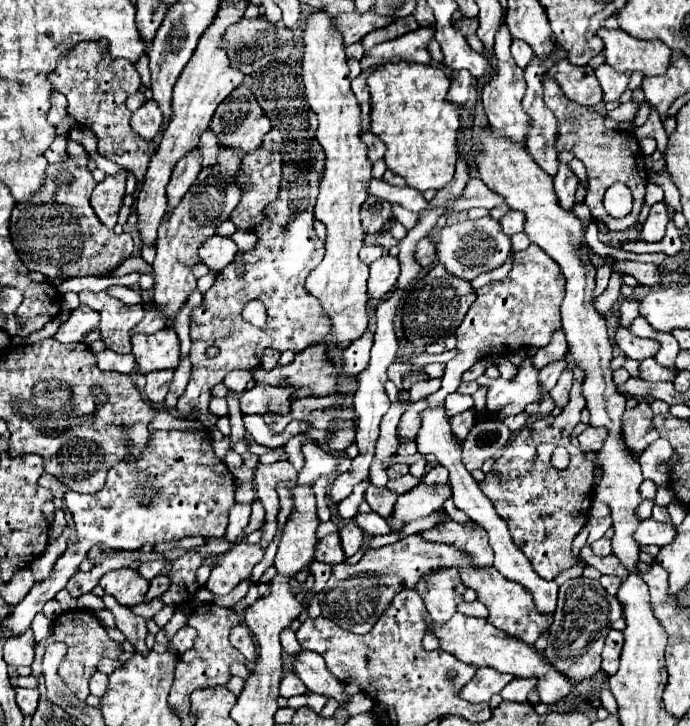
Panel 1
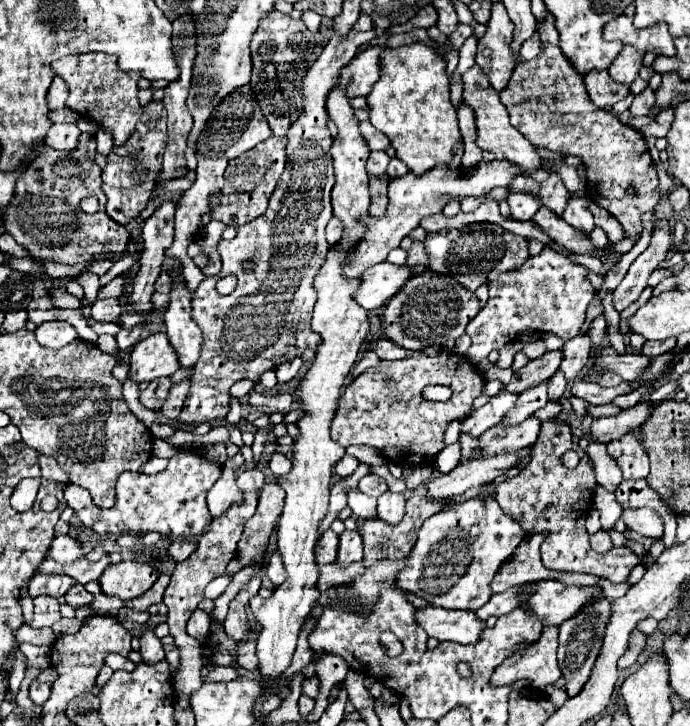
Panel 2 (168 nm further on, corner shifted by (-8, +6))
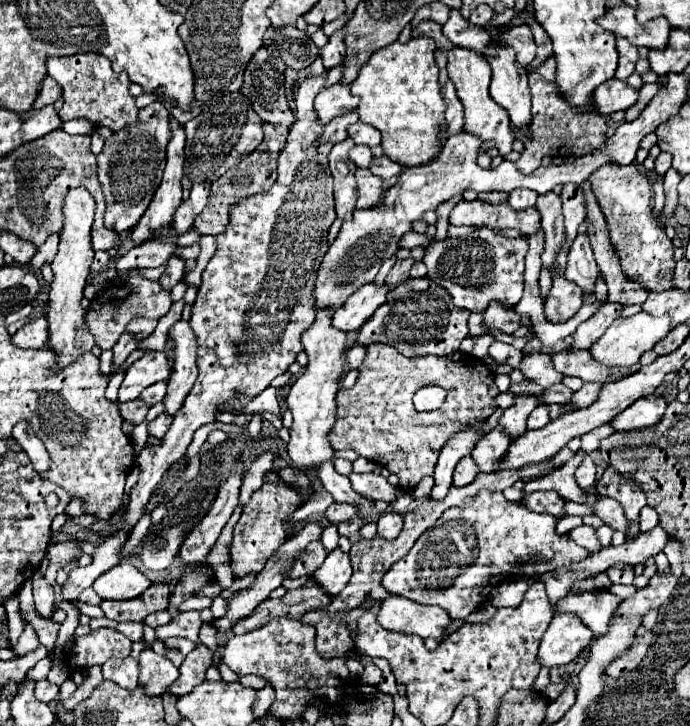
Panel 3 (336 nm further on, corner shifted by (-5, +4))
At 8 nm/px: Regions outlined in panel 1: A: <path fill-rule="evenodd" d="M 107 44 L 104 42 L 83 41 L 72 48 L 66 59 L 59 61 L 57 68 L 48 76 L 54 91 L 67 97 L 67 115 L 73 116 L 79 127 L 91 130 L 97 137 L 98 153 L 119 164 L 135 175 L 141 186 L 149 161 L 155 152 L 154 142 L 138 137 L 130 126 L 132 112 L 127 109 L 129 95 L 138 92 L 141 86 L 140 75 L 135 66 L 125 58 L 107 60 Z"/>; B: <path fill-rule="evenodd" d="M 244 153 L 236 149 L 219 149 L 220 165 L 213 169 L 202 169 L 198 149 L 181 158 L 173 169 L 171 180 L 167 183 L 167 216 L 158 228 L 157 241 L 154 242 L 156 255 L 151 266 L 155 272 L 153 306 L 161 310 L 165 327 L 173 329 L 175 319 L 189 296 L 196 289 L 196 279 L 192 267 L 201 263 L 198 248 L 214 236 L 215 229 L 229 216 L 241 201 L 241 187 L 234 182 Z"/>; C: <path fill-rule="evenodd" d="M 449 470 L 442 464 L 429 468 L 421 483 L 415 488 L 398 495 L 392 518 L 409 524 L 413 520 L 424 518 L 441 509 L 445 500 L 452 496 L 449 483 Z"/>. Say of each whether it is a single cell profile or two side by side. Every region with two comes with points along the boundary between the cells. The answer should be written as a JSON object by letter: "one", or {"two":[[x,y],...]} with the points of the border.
{"A":"one","B":{"two":[[202,169],[177,205],[167,214]]},"C":{"two":[[448,481],[445,483],[421,482]]}}

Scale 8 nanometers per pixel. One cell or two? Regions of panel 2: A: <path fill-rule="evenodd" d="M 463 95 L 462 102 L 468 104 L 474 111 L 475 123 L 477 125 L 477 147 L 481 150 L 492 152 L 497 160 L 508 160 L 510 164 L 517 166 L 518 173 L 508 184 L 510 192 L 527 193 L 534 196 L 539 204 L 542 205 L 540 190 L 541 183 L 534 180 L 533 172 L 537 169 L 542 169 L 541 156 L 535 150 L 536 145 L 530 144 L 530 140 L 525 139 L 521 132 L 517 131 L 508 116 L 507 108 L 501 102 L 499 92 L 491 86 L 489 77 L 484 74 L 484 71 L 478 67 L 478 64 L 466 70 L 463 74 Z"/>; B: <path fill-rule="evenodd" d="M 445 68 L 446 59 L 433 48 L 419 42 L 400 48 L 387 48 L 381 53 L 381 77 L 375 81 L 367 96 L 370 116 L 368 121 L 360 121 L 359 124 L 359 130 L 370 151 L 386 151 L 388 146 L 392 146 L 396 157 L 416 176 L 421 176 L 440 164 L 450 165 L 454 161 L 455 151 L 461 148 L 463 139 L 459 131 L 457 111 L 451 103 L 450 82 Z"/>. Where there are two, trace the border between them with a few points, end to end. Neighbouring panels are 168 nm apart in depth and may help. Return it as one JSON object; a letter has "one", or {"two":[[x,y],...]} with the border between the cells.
{"A":"one","B":{"two":[[367,121],[389,140],[390,145]]}}

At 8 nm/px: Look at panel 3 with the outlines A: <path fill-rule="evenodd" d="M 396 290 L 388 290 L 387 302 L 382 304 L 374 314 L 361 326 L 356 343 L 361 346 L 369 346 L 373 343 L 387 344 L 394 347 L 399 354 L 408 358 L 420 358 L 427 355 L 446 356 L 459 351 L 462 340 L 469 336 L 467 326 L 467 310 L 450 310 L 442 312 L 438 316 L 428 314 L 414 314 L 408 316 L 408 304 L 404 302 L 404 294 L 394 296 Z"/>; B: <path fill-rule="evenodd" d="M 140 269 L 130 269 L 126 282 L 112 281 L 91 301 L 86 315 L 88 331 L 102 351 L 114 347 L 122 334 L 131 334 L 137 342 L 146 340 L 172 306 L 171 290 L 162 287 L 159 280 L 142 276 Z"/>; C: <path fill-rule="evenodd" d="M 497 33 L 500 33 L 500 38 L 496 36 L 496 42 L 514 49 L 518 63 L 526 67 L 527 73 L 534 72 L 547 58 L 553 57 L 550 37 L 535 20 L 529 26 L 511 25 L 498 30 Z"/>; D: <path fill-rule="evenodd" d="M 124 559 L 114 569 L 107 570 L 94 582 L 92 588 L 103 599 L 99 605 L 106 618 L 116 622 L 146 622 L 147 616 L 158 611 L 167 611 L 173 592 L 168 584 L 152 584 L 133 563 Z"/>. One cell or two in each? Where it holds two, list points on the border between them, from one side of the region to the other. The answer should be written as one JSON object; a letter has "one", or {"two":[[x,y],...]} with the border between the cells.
{"A":"one","B":"one","C":{"two":[[528,26],[536,48],[535,55],[527,67]]},"D":{"two":[[151,583],[143,592],[129,600],[103,601]]}}

